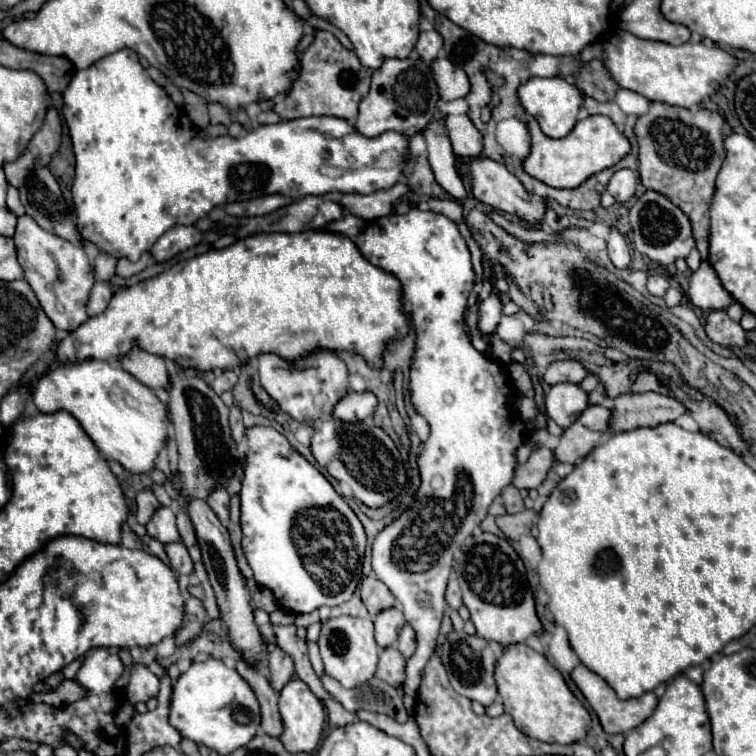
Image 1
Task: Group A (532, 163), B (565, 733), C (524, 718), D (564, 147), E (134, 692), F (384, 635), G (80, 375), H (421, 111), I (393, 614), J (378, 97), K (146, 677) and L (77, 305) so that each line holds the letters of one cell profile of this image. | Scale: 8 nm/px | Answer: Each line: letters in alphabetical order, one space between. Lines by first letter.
A D
B C
E K
F I
G
H J
L

